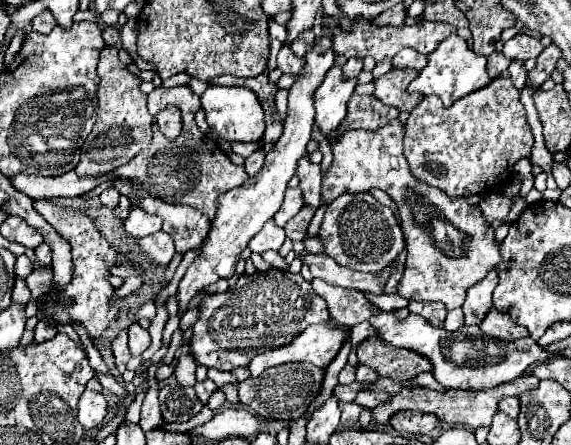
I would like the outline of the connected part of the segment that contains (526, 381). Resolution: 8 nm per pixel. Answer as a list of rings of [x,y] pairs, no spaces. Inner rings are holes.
[[[520,375],[514,381],[506,383],[506,385],[496,385],[492,389],[486,391],[470,391],[470,389],[450,389],[446,393],[438,393],[426,387],[416,387],[416,389],[404,389],[402,393],[394,395],[394,401],[390,401],[390,405],[382,405],[382,409],[372,411],[372,419],[376,421],[390,421],[392,413],[398,413],[402,409],[410,409],[410,411],[420,411],[420,413],[432,413],[436,415],[440,421],[452,423],[452,425],[462,425],[468,429],[476,429],[480,425],[490,425],[492,423],[492,415],[498,411],[498,401],[502,397],[514,395],[518,397],[524,391],[534,389],[534,385],[538,385],[538,379],[532,375]]]

